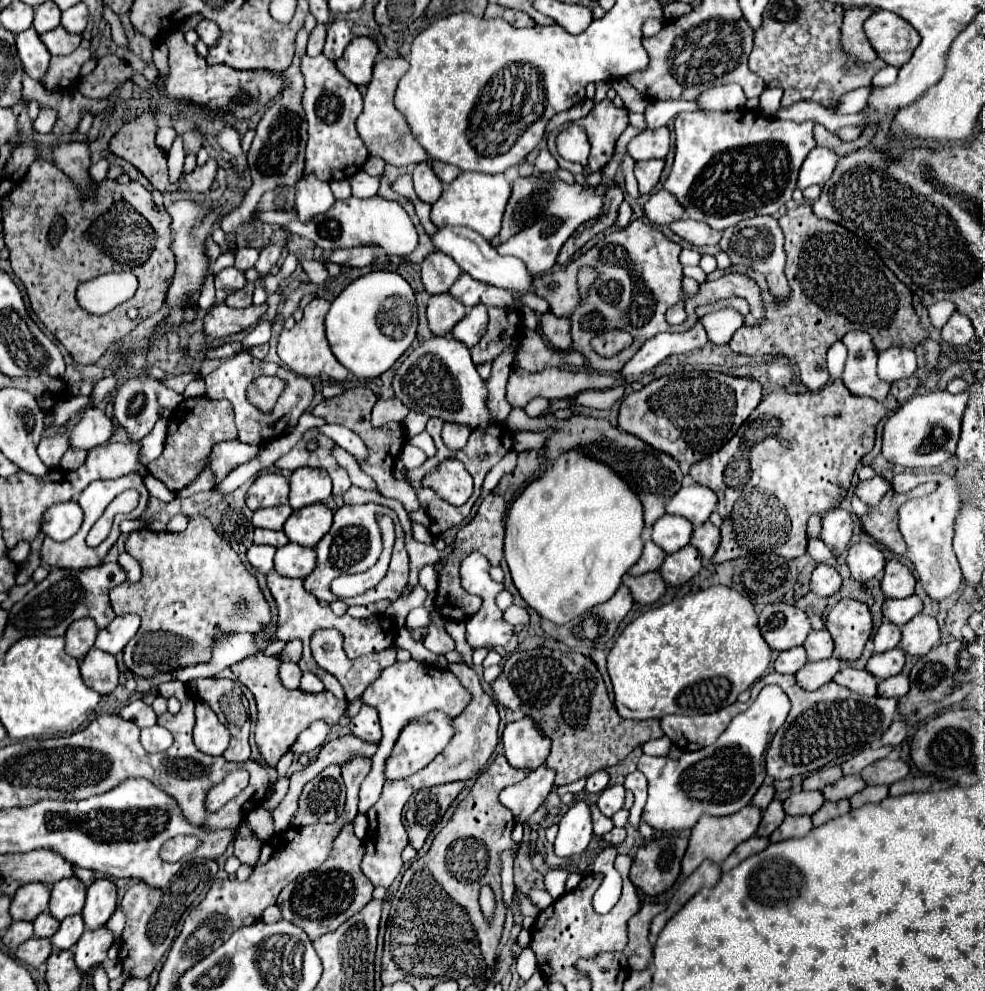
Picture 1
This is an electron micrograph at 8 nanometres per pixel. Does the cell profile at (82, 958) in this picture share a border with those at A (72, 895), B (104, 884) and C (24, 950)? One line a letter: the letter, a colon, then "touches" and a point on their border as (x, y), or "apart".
A: apart
B: touches (96, 928)
C: apart

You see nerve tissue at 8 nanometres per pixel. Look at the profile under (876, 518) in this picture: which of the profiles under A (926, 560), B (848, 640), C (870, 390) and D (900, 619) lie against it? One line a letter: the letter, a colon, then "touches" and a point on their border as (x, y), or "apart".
A: touches (898, 528)
B: apart
C: apart
D: apart

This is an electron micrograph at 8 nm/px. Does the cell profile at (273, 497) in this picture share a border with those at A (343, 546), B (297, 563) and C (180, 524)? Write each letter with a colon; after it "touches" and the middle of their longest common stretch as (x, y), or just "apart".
A: apart
B: apart
C: apart

